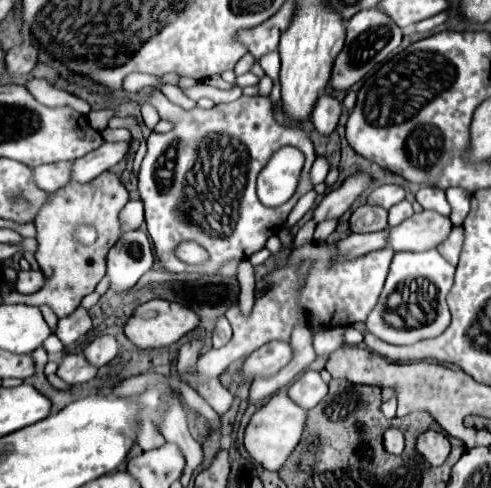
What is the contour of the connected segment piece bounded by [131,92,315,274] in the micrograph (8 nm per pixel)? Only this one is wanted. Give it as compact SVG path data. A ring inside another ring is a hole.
M133 92L131 98L137 100L139 104L145 104L145 102L153 104L157 108L159 116L173 124L173 130L169 134L147 138L147 154L143 158L141 172L139 172L139 194L145 204L147 232L155 244L159 262L169 272L207 272L209 274L209 272L215 272L227 260L249 258L251 254L255 254L257 250L261 250L265 246L269 236L277 234L277 230L285 224L295 202L313 188L313 184L309 180L309 170L315 160L313 144L303 130L299 130L295 126L285 128L273 120L269 96L241 96L239 100L235 100L231 104L219 104L219 106L213 106L211 110L201 110L201 108L183 110L181 106L175 106L173 102L169 102L161 92L155 92L147 100L141 100L141 96L137 92ZM283 146L299 148L305 154L305 168L303 168L301 182L299 182L299 188L293 194L293 198L287 200L279 208L267 208L259 202L259 198L255 194L255 180L257 180L257 174L269 162L269 158L275 154L275 150L279 150ZM213 204L217 204L215 208L219 208L219 204L221 204L221 218L217 212L213 212ZM211 218L227 220L227 236L211 230L211 224L209 224ZM183 240L193 240L193 242L201 244L209 252L209 260L199 266L189 266L189 264L181 262L175 256L175 248Z

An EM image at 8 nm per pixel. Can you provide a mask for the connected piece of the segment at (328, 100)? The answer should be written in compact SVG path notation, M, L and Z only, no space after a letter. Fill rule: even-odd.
M323 94L315 104L315 110L311 114L311 122L315 124L315 128L321 134L331 134L341 118L341 112L343 112L343 104L337 98Z

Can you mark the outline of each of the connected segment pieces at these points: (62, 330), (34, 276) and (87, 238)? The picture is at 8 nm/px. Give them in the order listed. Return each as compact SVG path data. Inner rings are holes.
M77 308L73 314L61 318L55 326L55 334L57 338L67 346L67 344L73 344L79 336L87 334L91 330L91 316L85 308Z
M21 270L19 278L17 278L17 292L33 294L45 284L45 280L47 280L47 276L41 270L29 270L29 272Z
M83 225L77 229L77 241L88 245L95 241L96 231L92 226Z

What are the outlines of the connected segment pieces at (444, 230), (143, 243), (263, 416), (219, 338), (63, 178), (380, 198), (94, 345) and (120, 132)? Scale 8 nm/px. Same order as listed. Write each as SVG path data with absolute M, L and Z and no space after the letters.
M423 210L403 220L399 226L389 228L389 246L399 250L431 250L449 236L453 224L447 216L433 210Z
M143 230L127 232L107 254L107 274L113 290L129 290L153 268L151 240Z
M277 392L269 398L267 404L263 404L251 416L245 428L245 450L265 470L277 470L287 460L289 452L293 452L293 448L297 446L297 440L303 434L303 422L305 422L305 410L293 404L293 400L289 400L285 392Z
M225 316L217 318L215 328L213 328L213 348L219 348L231 340L231 326Z
M55 162L55 164L43 164L41 168L33 168L37 186L45 188L47 192L59 190L61 186L71 182L71 166L73 162Z
M385 184L385 186L379 186L371 192L369 196L369 204L375 204L375 206L381 206L385 210L389 210L391 206L399 204L401 200L405 198L405 192L401 186L395 186L395 184Z
M99 336L83 348L83 356L89 364L101 368L117 356L117 350L119 350L119 346L113 336Z
M105 128L103 132L101 132L101 136L105 138L105 140L131 140L131 134L129 134L129 130L125 130L125 128Z

